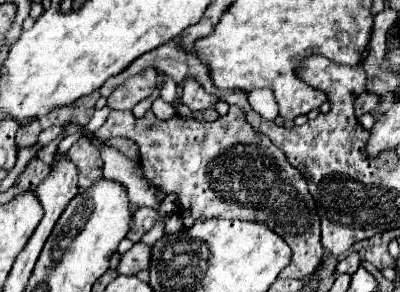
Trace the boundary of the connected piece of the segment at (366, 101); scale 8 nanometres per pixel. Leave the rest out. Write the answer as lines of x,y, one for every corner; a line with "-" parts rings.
362,92
362,94
358,94
356,96
356,100
354,100
354,110
356,110
356,118
360,118
362,114
366,114
366,112
372,112
372,110
376,110
378,108
378,102
380,98
376,96
376,94
368,94
368,92

